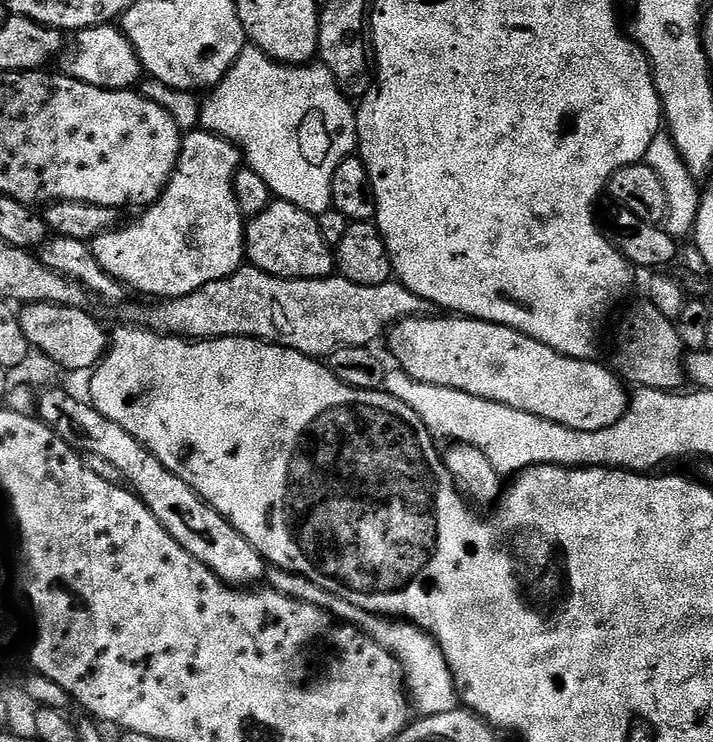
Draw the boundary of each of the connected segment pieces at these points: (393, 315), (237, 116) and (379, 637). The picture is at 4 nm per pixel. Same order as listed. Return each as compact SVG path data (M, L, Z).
M241 266L233 276L227 276L222 278L218 282L210 282L206 286L202 286L198 290L194 290L190 294L185 296L179 296L173 300L161 299L159 302L152 302L147 308L144 304L128 304L123 305L124 316L129 325L143 326L151 330L151 332L161 332L164 336L182 336L189 340L216 340L220 336L251 336L254 340L263 340L269 344L281 344L283 348L289 348L295 352L301 352L304 356L310 356L313 358L327 358L332 355L332 351L335 348L345 348L348 344L355 348L363 348L365 346L375 345L375 340L385 335L391 329L393 324L396 324L400 320L409 320L411 316L426 316L429 318L437 315L438 309L435 304L431 304L426 298L422 298L418 294L411 292L405 284L399 282L389 282L382 286L358 286L354 282L345 280L343 276L339 274L333 274L331 276L325 276L322 280L287 280L286 278L278 278L277 276L271 276L266 274L262 270L251 266Z
M245 46L232 63L232 69L207 96L203 131L213 132L239 146L247 167L265 180L275 199L290 202L315 217L332 207L330 182L334 182L334 170L357 151L358 145L353 101L341 92L328 68L319 62L299 66L281 64L278 60L271 60L260 48Z
M272 568L267 573L266 580L271 587L279 590L282 595L289 596L292 600L310 602L314 606L329 612L333 618L362 629L367 636L377 640L387 652L391 652L404 670L404 683L408 695L415 711L417 708L417 713L420 716L433 716L434 714L457 711L456 683L448 668L446 658L442 654L442 650L436 645L436 641L428 633L420 631L415 624L397 622L395 619L386 616L378 616L375 612L362 610L362 606L354 606L354 602L346 602L346 598L342 598L338 594L330 594L330 590L322 590L322 586L318 586L318 582L310 582L310 578L306 578L297 572Z

